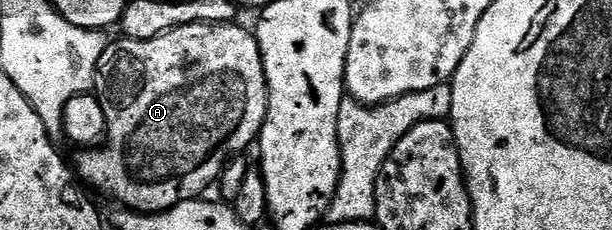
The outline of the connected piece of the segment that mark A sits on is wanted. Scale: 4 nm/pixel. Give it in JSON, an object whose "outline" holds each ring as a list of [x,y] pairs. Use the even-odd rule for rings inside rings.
{"outline":[[[193,23],[178,27],[175,31],[164,33],[155,39],[140,41],[139,39],[119,38],[119,43],[111,42],[104,49],[98,62],[98,72],[94,75],[93,94],[97,95],[102,112],[106,118],[106,137],[104,145],[97,149],[82,149],[78,154],[76,175],[87,188],[95,187],[102,195],[115,199],[118,205],[139,213],[157,213],[170,211],[176,205],[187,203],[189,199],[205,196],[206,190],[218,179],[222,166],[229,155],[242,151],[250,142],[259,138],[262,125],[266,119],[267,90],[266,70],[262,64],[262,51],[258,47],[258,40],[239,25],[211,25],[208,23]]]}

